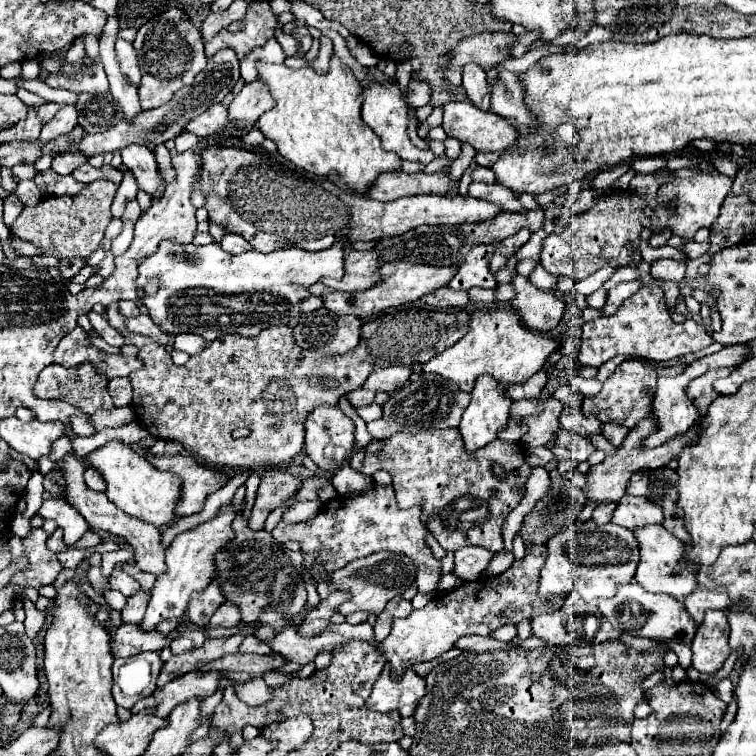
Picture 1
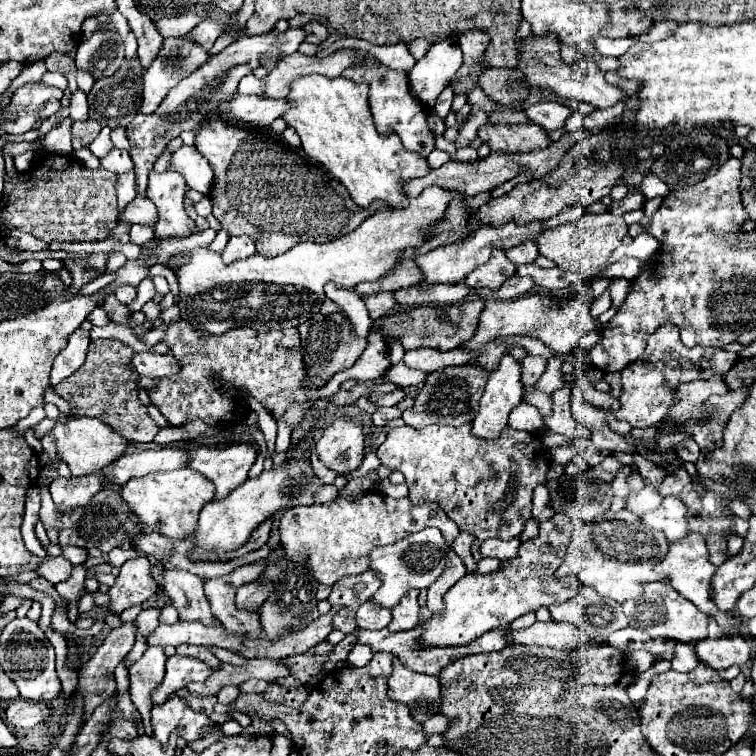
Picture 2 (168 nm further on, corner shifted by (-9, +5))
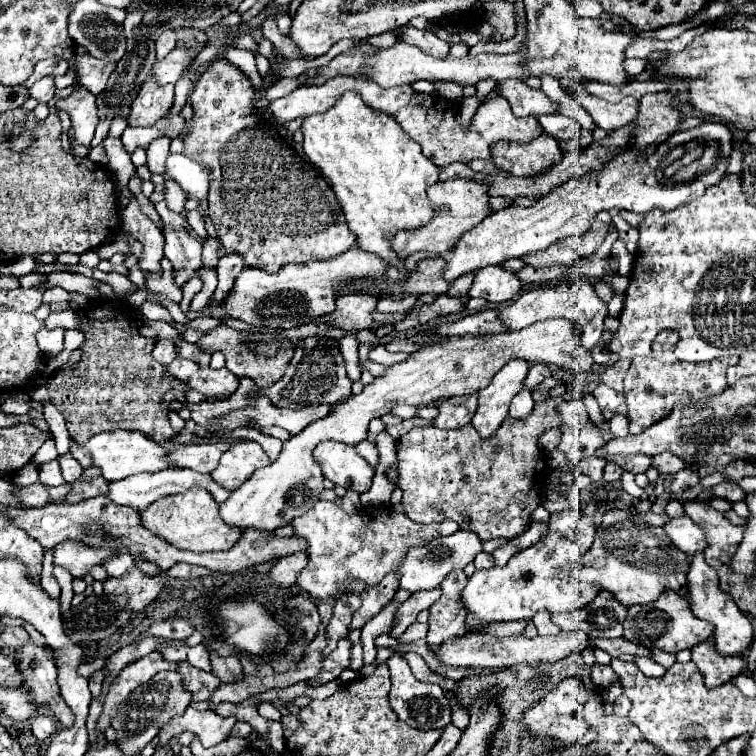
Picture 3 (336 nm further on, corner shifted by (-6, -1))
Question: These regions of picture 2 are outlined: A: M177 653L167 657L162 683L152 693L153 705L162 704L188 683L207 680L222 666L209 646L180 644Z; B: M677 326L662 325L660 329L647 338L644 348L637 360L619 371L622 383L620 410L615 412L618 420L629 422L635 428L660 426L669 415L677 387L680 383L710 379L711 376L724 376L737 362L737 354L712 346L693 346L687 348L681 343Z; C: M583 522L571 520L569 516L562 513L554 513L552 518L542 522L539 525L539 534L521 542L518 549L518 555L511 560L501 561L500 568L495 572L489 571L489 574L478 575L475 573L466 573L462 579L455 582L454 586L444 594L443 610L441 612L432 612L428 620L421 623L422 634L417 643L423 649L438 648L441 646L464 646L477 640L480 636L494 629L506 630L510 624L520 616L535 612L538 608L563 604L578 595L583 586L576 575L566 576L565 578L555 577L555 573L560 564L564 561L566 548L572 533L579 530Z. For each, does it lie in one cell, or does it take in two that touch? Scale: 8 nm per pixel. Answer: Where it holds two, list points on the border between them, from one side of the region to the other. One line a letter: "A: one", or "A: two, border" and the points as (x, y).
A: two, border (176, 653), (198, 657), (214, 669)
B: one
C: one

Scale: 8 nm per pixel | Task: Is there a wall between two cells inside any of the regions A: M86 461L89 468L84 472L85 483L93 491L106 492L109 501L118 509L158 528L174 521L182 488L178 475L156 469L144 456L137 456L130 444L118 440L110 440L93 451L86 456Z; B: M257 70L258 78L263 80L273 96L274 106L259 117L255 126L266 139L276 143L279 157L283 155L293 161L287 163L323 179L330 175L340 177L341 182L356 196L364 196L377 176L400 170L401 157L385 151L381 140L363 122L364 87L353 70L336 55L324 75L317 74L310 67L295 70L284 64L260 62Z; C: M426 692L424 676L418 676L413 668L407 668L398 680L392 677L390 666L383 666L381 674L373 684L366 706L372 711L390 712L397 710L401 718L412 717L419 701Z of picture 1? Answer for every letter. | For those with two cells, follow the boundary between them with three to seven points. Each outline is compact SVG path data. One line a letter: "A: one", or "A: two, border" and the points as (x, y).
A: two, border (89, 466), (94, 467), (104, 479), (106, 491)
B: one
C: one

